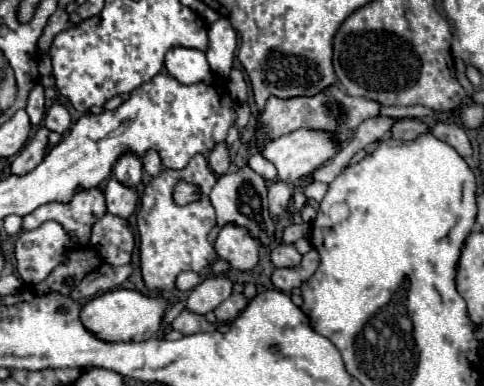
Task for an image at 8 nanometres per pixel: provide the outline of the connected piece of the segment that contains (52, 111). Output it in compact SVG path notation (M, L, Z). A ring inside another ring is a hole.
M53 103L47 113L45 113L45 127L49 131L57 131L57 133L65 133L71 125L71 117L67 113L67 109L59 103Z

